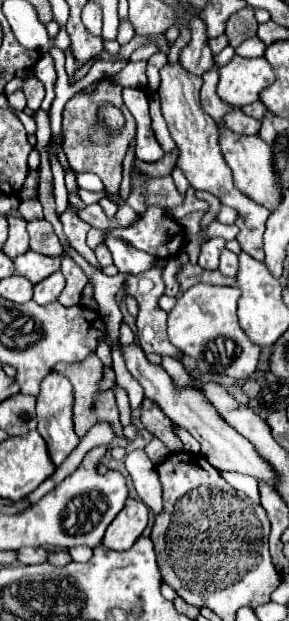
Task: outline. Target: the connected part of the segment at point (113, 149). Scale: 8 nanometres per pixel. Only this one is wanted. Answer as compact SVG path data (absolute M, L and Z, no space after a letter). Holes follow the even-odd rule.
M101 78L101 80L95 80L95 90L93 92L85 92L81 90L79 94L75 94L65 110L63 110L63 130L65 130L65 142L63 142L63 152L71 164L71 168L79 174L79 172L93 172L97 174L105 188L111 192L111 200L115 204L119 204L119 198L117 198L117 190L119 190L119 184L121 184L121 172L123 172L123 158L127 154L127 148L129 148L129 142L135 138L135 118L131 116L131 112L127 110L127 106L123 104L123 86L117 86L113 82L109 82L107 78ZM103 102L111 102L115 104L121 112L125 112L125 128L121 130L121 134L112 134L105 128L99 128L97 126L97 108L99 104Z

